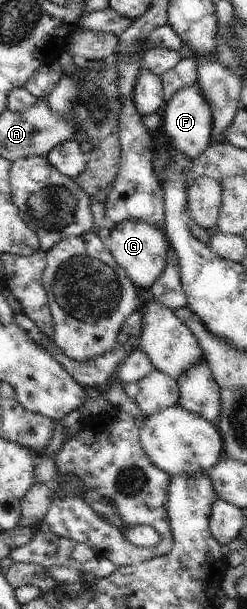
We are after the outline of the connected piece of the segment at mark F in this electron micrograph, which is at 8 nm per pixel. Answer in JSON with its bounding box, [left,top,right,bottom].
[161,82,213,161]

